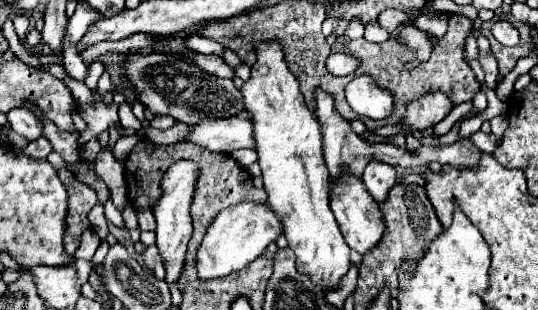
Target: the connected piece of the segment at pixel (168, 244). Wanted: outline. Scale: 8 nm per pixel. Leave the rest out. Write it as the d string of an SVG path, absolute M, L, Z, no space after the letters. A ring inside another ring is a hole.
M178 160L176 164L172 164L172 168L166 170L160 182L162 196L154 204L154 216L156 216L156 244L166 264L166 282L176 282L184 266L184 254L186 254L186 246L192 234L190 204L192 204L192 196L196 190L198 174L200 174L198 164L194 160Z

